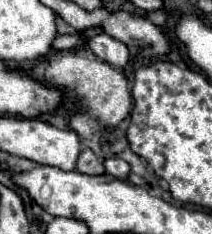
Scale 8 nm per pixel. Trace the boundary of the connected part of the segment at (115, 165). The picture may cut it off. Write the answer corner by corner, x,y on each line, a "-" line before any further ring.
106,158
104,160
104,168
106,168
108,174
112,174
116,178
126,178
128,172
130,172
130,166
120,158

